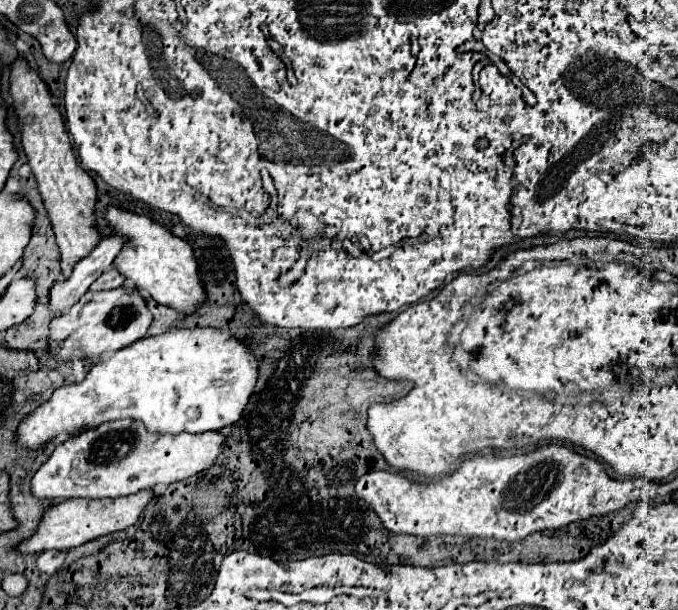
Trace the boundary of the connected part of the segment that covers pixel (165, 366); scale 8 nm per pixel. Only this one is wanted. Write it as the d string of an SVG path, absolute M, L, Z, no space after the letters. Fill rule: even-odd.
M180 328L160 336L142 338L118 352L110 358L96 362L86 378L80 384L62 386L54 392L54 396L38 406L28 418L18 426L18 444L30 450L44 448L52 444L60 432L66 436L76 436L78 428L96 428L106 420L118 418L134 418L142 420L150 432L160 434L202 434L208 430L222 430L224 426L232 426L240 420L250 394L254 392L258 378L258 358L250 352L250 346L232 336L228 330L218 328Z

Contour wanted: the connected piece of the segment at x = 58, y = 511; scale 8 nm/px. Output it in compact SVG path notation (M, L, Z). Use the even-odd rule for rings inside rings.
M142 490L134 496L122 496L122 498L102 498L102 500L86 500L86 498L76 498L76 500L66 500L60 504L52 504L42 522L38 532L24 540L18 546L18 552L28 552L28 554L38 554L44 550L64 550L64 548L76 548L84 542L90 542L98 536L112 534L118 530L124 530L132 524L138 522L142 510L156 500L154 490Z

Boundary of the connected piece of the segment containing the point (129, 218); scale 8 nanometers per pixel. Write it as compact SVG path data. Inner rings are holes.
M116 206L106 208L106 220L116 234L124 234L128 238L124 250L114 260L114 266L128 280L132 280L138 290L146 290L158 304L168 306L186 316L194 314L206 304L208 296L198 274L198 262L192 252L192 246L186 240L174 236L172 232L168 232L146 216L132 214Z

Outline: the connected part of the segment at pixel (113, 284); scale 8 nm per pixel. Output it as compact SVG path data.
M110 266L96 282L92 282L90 290L110 290L110 288L118 288L118 286L124 284L124 280L126 278L114 266Z

